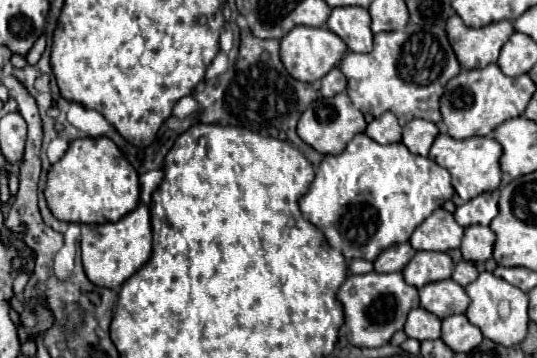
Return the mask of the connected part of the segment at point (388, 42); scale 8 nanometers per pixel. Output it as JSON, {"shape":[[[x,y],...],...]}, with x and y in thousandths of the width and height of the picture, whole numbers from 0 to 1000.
{"shape":[[[760,64],[749,87],[704,92],[696,103],[696,137],[682,154],[644,148],[633,170],[633,198],[644,209],[644,260],[652,282],[693,327],[708,327],[719,310],[734,316],[745,349],[767,332],[819,338],[819,265],[831,232],[849,215],[860,187],[834,120],[831,87],[812,70],[775,75]]]}

